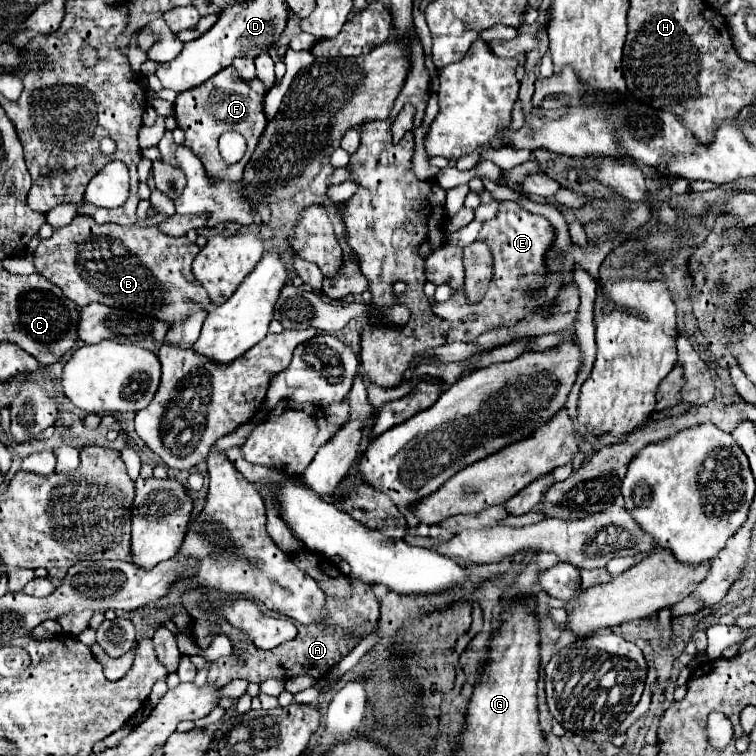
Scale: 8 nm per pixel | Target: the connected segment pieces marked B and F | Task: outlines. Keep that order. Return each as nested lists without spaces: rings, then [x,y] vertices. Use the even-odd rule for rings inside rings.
[[[75,217],[71,225],[55,229],[51,239],[43,239],[33,257],[37,271],[79,307],[103,303],[175,325],[189,317],[191,303],[201,305],[205,311],[213,307],[209,293],[191,271],[197,253],[197,243],[191,243],[187,237],[169,237],[161,233],[157,225],[97,225],[91,217]]]
[[[227,67],[221,73],[213,75],[209,81],[197,85],[197,89],[189,89],[181,93],[179,99],[175,99],[175,117],[179,121],[179,127],[185,129],[185,145],[189,145],[189,149],[203,161],[207,173],[215,181],[241,181],[243,169],[249,163],[249,157],[253,155],[253,149],[257,147],[257,141],[267,125],[263,111],[265,93],[267,89],[259,79],[241,81],[241,77],[237,77],[237,71],[233,67]],[[225,131],[239,131],[247,139],[247,153],[235,165],[227,165],[217,149],[217,141]]]

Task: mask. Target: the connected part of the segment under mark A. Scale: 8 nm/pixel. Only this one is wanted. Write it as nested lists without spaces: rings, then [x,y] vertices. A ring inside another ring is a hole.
[[[299,549],[291,553],[289,557],[299,569],[309,573],[317,581],[317,585],[323,589],[327,597],[325,609],[329,609],[329,621],[313,621],[313,625],[301,625],[299,621],[295,621],[295,627],[299,631],[297,637],[269,651],[255,649],[249,645],[243,655],[245,665],[233,667],[231,677],[225,677],[221,673],[223,669],[221,663],[211,663],[209,683],[221,685],[221,687],[227,685],[231,679],[245,679],[245,681],[261,683],[265,679],[277,679],[277,669],[281,669],[285,679],[295,677],[295,675],[309,675],[313,679],[319,679],[319,677],[329,675],[331,667],[335,667],[345,655],[351,653],[351,649],[355,647],[353,643],[355,637],[365,639],[369,633],[373,633],[375,623],[379,621],[379,601],[373,595],[369,585],[361,585],[361,581],[349,581],[349,575],[341,575],[327,557],[321,557],[319,553],[313,553],[309,549]]]

